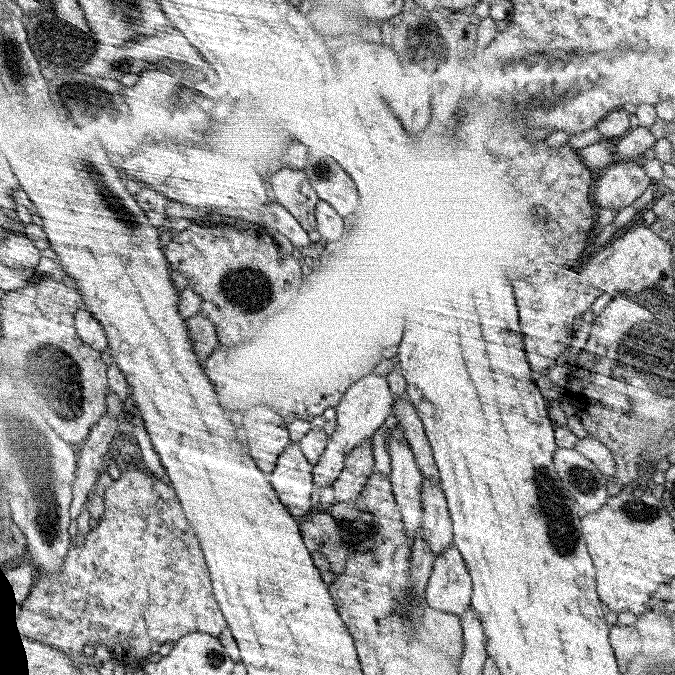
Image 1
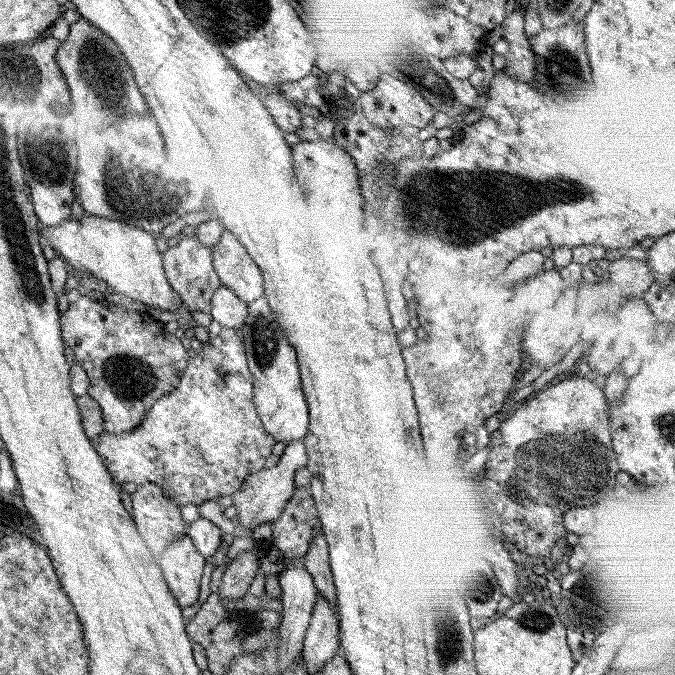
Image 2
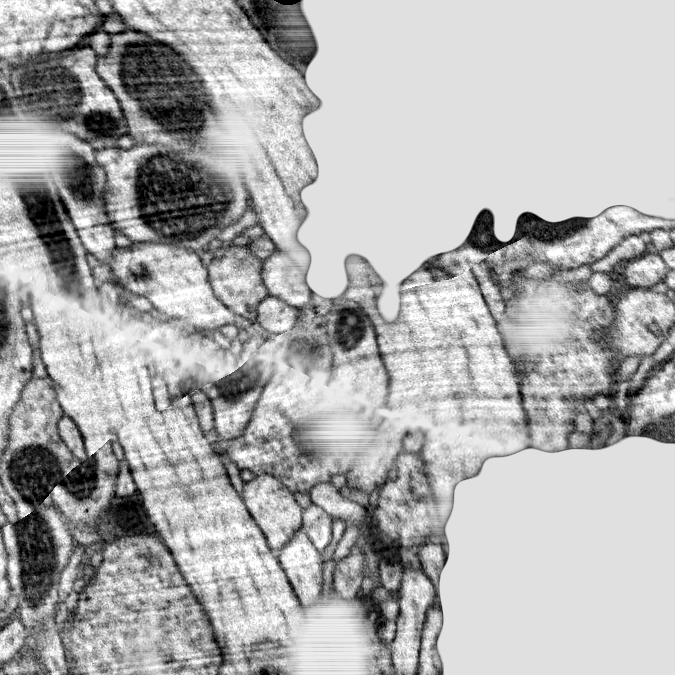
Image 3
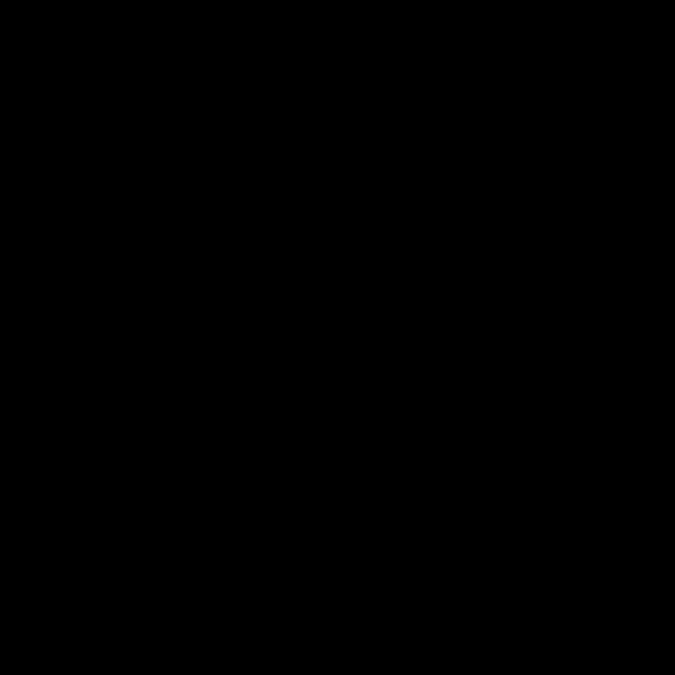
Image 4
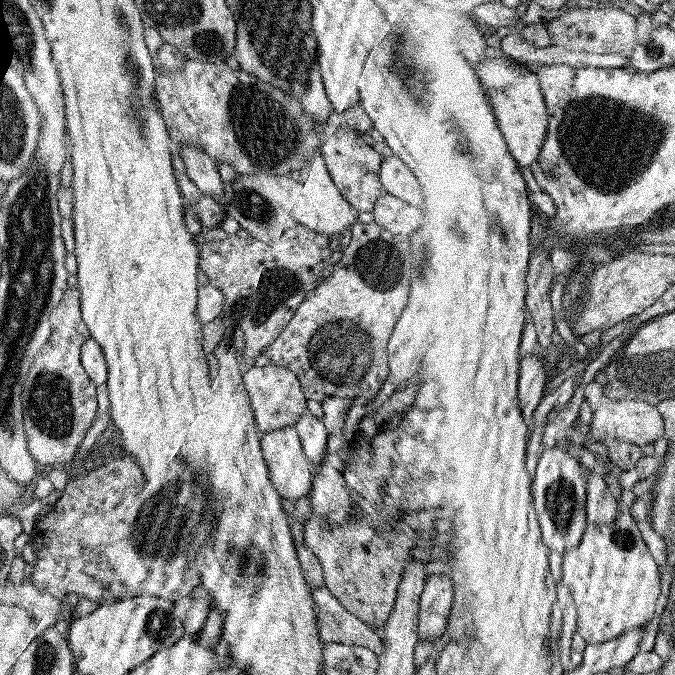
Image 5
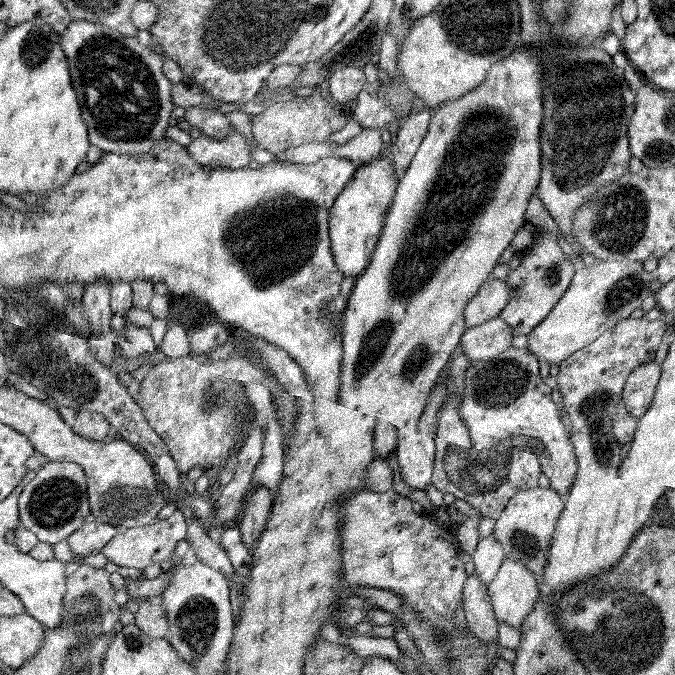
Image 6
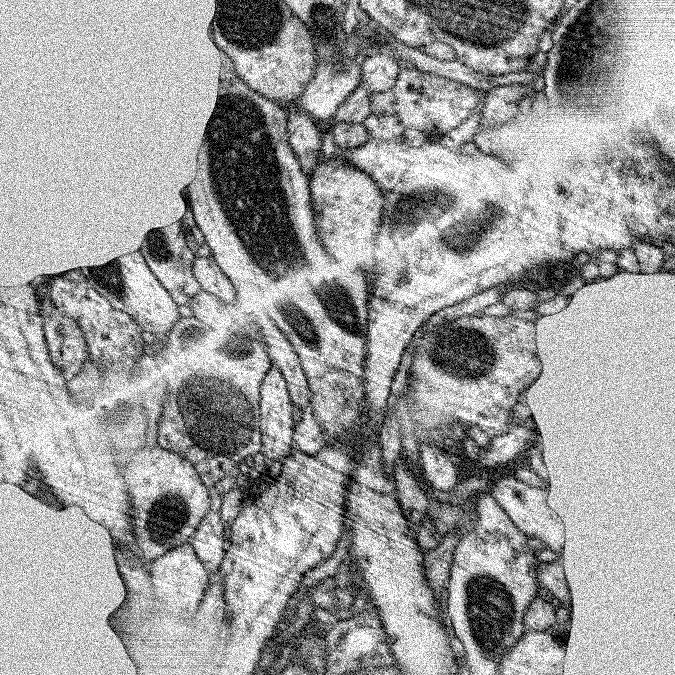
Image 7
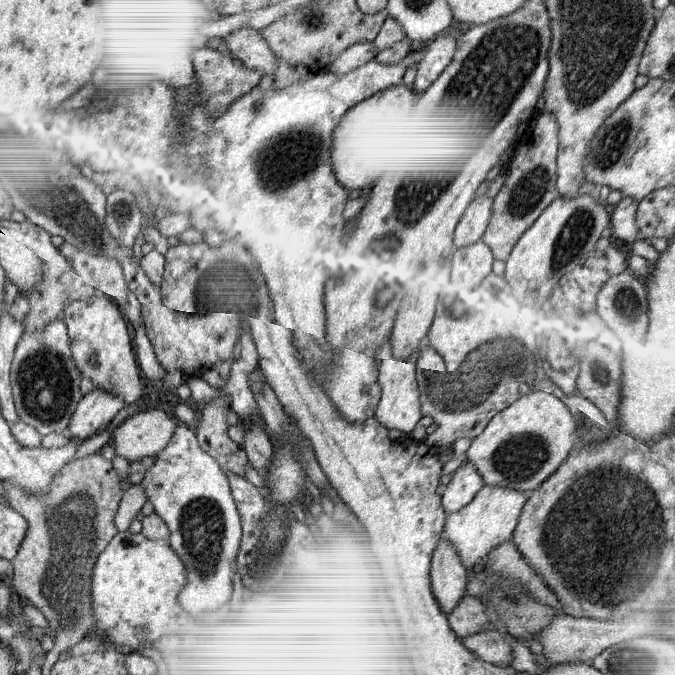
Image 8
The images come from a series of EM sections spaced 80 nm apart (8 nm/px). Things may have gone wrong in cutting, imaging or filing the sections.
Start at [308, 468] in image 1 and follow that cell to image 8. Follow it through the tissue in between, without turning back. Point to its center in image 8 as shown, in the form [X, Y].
[483, 523]

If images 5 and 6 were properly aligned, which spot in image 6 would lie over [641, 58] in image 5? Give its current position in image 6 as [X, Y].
[251, 152]

